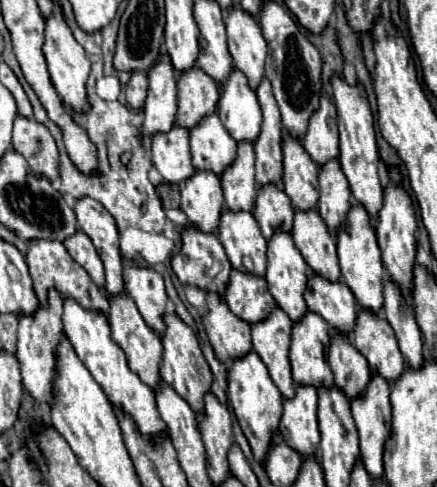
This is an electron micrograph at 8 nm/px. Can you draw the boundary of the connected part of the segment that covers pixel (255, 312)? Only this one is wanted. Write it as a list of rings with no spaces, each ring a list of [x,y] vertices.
[[[232,269],[230,273],[224,299],[230,311],[248,325],[264,321],[276,307],[276,301],[262,277],[240,273],[236,269]]]

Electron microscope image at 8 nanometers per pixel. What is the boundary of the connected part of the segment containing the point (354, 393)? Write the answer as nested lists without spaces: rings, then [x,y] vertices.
[[[332,333],[332,343],[328,351],[328,363],[334,373],[334,385],[348,397],[356,399],[366,391],[370,381],[370,369],[366,359],[354,349],[352,341],[340,333]]]

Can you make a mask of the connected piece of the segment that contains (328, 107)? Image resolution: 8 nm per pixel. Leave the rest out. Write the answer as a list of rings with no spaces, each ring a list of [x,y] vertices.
[[[322,95],[320,109],[310,117],[310,129],[306,133],[304,151],[312,157],[320,167],[340,155],[340,139],[338,139],[338,123],[336,123],[336,107],[330,103],[326,95]]]

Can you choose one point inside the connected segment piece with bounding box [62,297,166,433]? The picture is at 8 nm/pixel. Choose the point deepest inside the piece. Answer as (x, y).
(88, 330)

